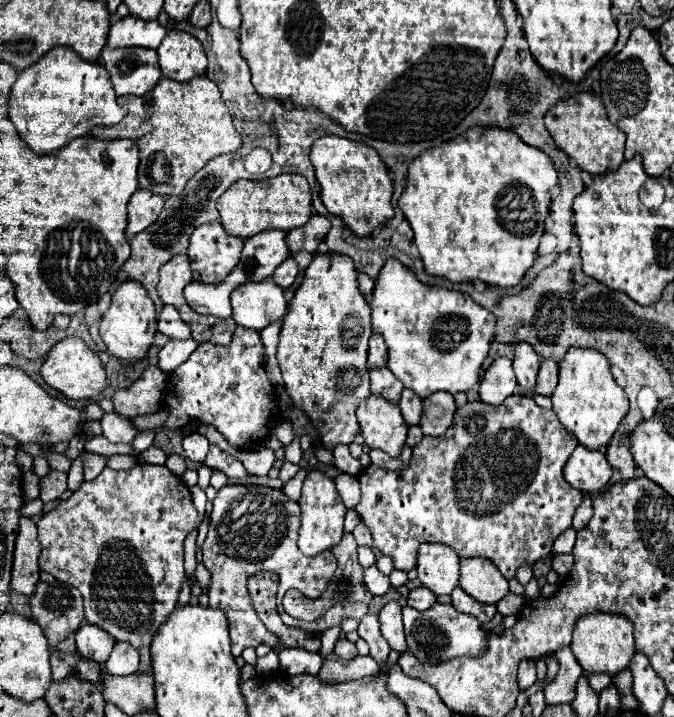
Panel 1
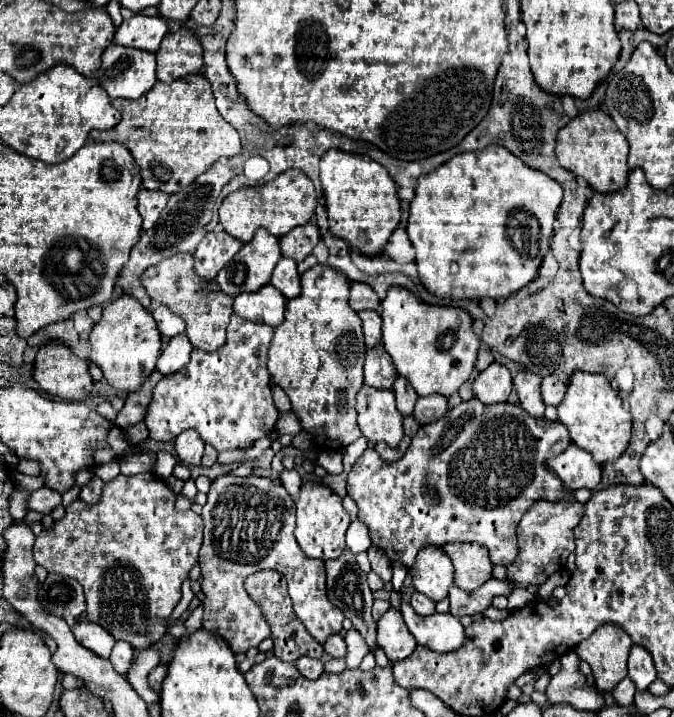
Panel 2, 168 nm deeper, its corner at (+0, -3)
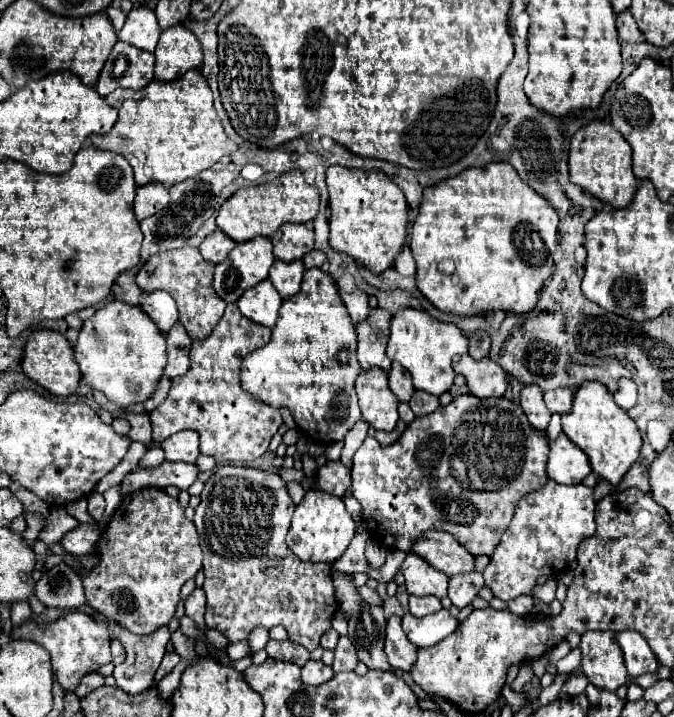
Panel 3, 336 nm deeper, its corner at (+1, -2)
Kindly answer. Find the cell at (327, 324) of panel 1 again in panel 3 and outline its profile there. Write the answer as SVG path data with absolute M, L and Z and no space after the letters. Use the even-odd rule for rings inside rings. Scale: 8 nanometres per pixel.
M310 268L304 272L300 292L282 302L280 318L272 328L270 342L244 358L242 386L246 392L254 394L266 404L276 408L286 406L294 414L296 426L306 438L330 444L344 440L348 430L360 420L360 408L354 392L354 382L360 372L362 368L356 358L356 328L350 322L338 286L330 274L322 272L320 268Z

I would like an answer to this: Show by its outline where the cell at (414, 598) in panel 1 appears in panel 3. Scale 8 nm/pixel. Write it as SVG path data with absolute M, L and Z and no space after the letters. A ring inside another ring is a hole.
M410 596L410 614L414 616L428 616L442 608L440 600L434 596Z

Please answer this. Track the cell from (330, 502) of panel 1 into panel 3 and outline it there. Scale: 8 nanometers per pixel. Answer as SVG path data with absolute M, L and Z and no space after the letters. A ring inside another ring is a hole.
M308 490L302 502L296 506L296 512L292 516L292 526L290 526L286 540L288 540L290 550L300 560L332 564L348 548L350 540L354 538L354 530L356 530L354 520L346 512L344 502L340 498L334 498L332 494L326 494L322 490Z

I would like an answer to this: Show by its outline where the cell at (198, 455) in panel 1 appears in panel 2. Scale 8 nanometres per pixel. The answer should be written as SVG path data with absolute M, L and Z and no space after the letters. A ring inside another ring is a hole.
M187 429L175 439L177 457L185 465L199 465L201 455L203 455L203 447L205 445L203 445L203 441L195 429Z

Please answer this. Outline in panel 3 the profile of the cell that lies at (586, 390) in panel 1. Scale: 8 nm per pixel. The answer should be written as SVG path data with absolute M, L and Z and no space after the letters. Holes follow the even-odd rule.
M582 382L574 394L572 410L562 414L562 430L586 452L592 470L612 484L618 484L626 470L638 460L642 436L634 420L614 402L610 390L600 382Z

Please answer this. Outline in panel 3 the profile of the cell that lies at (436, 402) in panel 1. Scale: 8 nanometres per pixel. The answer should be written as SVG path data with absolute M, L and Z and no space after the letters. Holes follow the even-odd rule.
M416 390L412 400L410 400L410 408L412 408L412 412L416 416L426 416L426 414L432 414L432 412L436 412L440 408L440 400L436 396L432 396L432 394Z

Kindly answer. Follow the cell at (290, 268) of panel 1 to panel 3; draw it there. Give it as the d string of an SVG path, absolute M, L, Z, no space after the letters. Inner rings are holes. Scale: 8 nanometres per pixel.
M276 260L270 268L270 280L272 280L272 284L276 286L276 290L280 292L282 298L290 298L290 296L298 294L302 274L304 274L302 262Z

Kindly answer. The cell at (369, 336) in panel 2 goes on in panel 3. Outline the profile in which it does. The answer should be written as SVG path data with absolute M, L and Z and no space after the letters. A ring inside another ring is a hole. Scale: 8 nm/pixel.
M354 290L352 294L340 292L344 298L344 304L348 308L348 314L352 318L352 322L358 326L360 322L364 322L370 314L370 306L368 306L368 294L362 290Z

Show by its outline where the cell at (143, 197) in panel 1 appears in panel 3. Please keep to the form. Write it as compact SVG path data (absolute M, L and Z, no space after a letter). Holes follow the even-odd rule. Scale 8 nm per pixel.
M164 184L138 186L134 198L134 214L138 220L144 220L162 210L166 202L168 202L168 188Z

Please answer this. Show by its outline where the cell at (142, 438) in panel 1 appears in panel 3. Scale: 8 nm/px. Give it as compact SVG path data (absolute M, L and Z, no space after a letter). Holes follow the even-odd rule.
M228 304L210 338L192 342L190 370L184 376L172 378L166 400L150 412L154 442L190 428L200 434L200 452L214 456L218 462L240 464L262 456L268 450L270 438L278 432L282 416L278 408L256 400L242 388L240 370L244 356L268 344L270 334L270 328L242 316L236 304Z

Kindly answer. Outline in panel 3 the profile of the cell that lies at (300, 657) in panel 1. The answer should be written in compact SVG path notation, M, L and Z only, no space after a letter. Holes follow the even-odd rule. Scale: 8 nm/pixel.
M308 660L306 666L302 668L302 682L306 682L306 684L322 684L322 682L330 680L332 676L334 676L334 670L330 666L326 666L324 662Z

